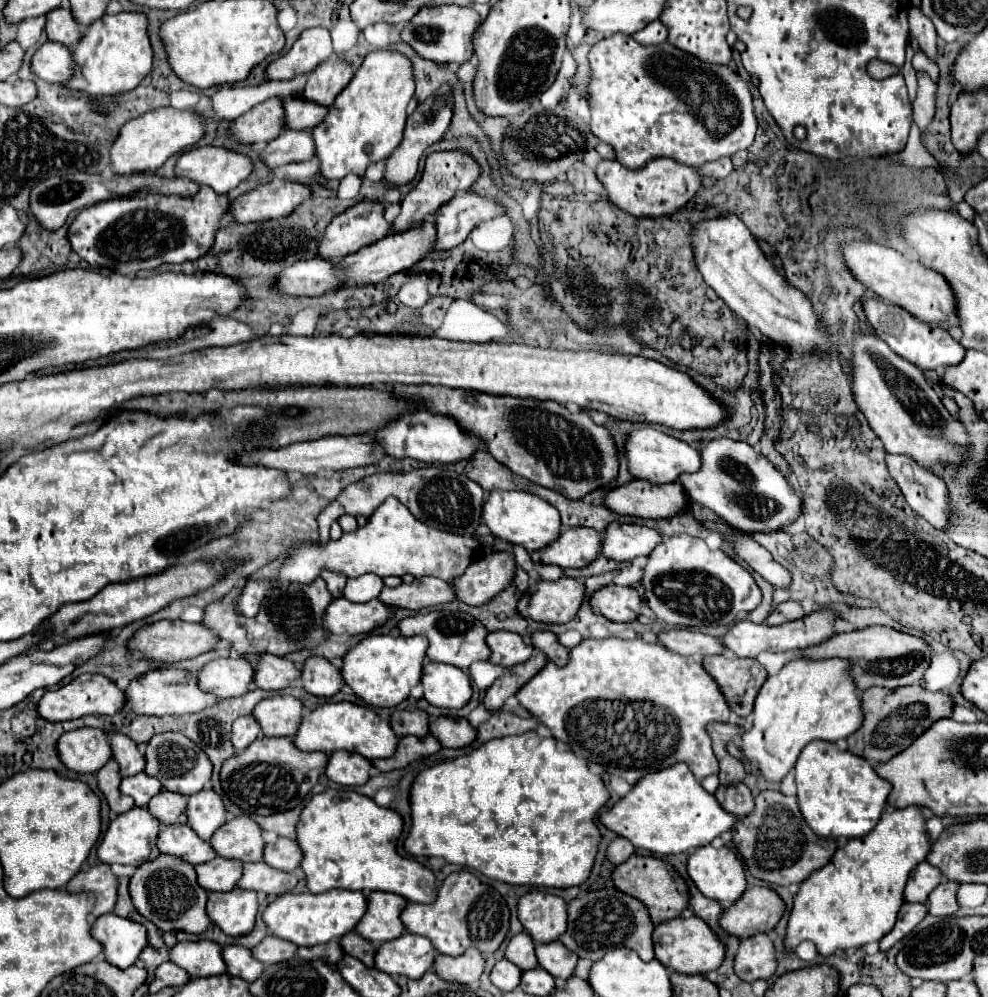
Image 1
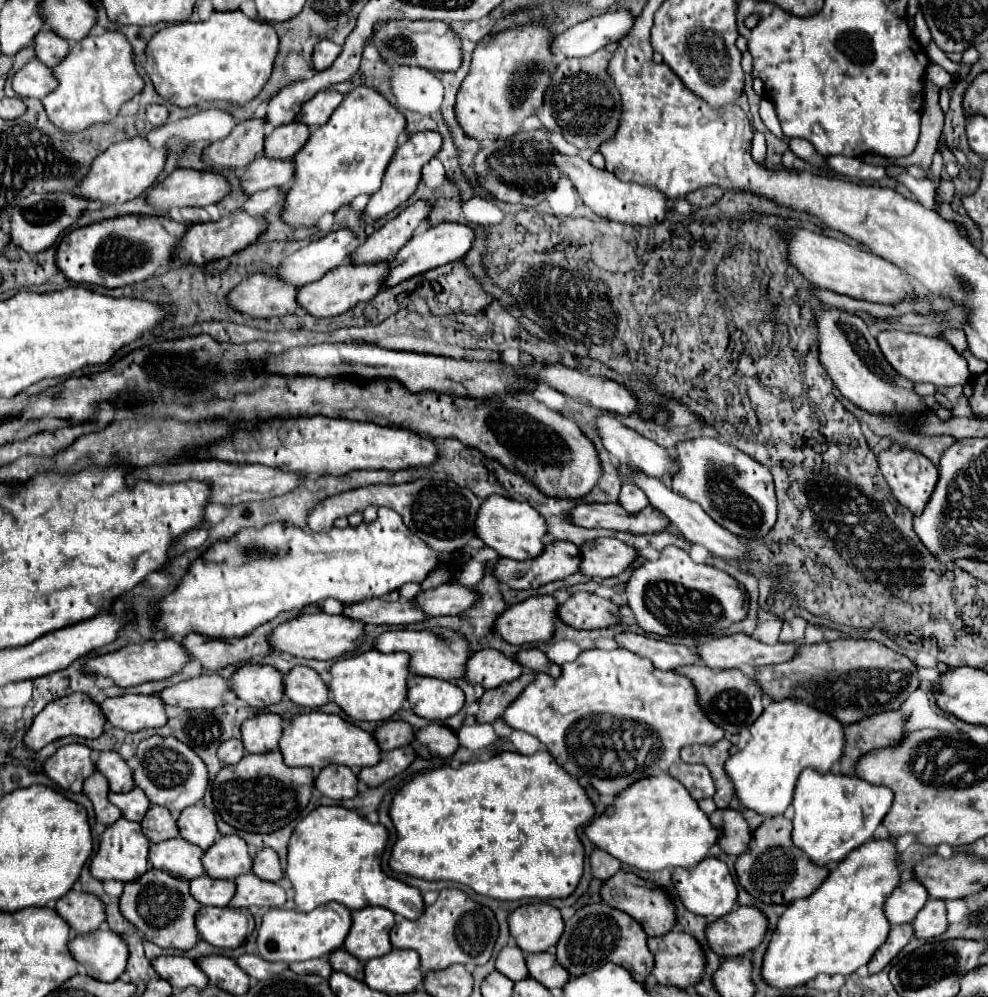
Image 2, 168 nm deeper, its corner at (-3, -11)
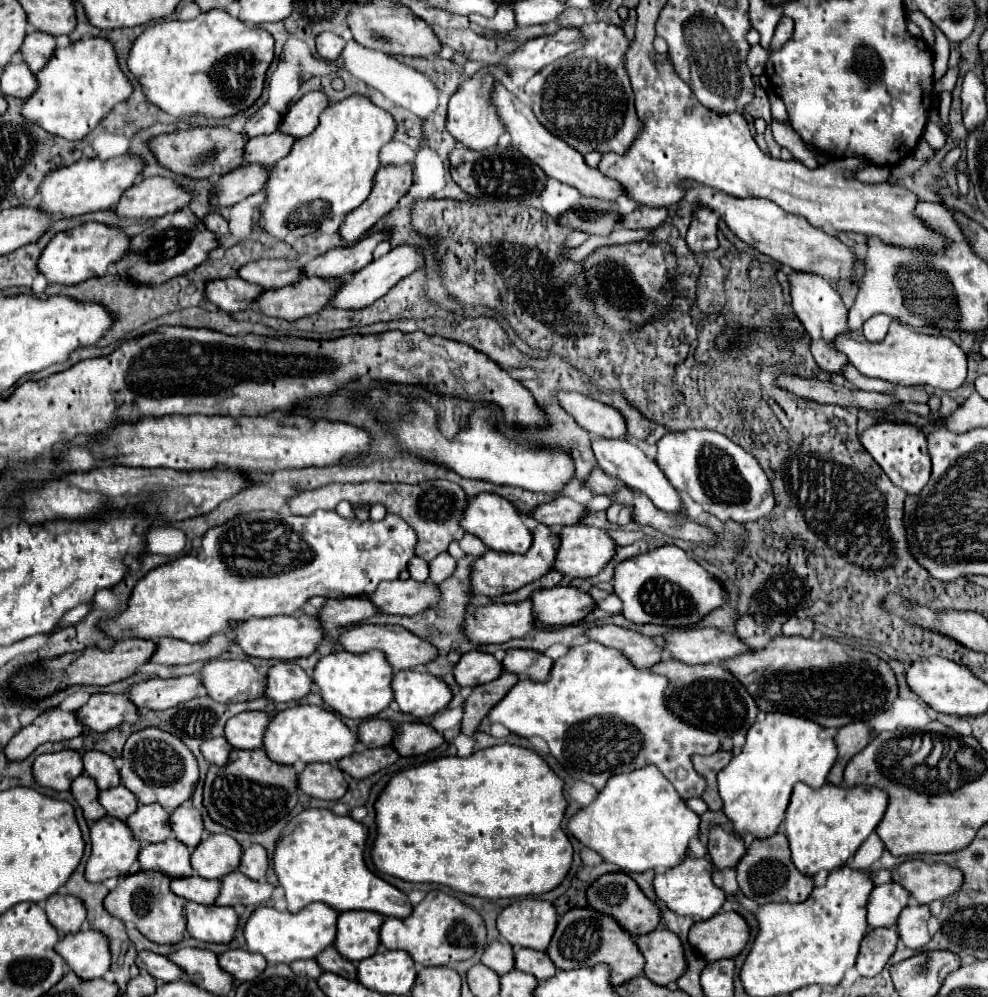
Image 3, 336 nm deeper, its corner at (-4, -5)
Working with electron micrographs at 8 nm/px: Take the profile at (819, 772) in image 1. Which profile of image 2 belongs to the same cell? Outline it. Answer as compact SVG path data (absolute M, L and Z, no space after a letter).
M805 768L797 780L793 796L793 844L819 866L841 862L851 850L873 838L873 832L889 812L891 802L893 792L885 786L869 784L859 776L823 774Z

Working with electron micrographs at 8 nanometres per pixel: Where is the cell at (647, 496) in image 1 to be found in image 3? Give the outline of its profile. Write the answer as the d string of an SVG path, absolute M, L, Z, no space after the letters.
M558 496L552 502L536 506L530 516L546 526L566 526L566 524L576 524L580 518L586 516L586 510L582 504L574 502L568 496Z

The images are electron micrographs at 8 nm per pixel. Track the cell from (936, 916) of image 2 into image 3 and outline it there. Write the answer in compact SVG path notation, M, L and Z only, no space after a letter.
M910 904L900 912L896 930L898 930L900 942L906 948L920 950L930 942L928 918L930 918L928 906L920 906L920 904Z

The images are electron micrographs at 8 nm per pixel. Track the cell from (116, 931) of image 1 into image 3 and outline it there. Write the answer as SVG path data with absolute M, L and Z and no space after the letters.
M90 928L60 938L56 952L82 980L102 978L110 968L108 938Z

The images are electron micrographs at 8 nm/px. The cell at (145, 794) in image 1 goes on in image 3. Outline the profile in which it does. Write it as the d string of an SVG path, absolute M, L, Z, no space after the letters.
M116 786L116 788L108 788L102 790L98 794L98 802L106 808L106 814L118 820L126 820L132 812L136 812L138 808L138 800L136 796L126 788L126 786Z

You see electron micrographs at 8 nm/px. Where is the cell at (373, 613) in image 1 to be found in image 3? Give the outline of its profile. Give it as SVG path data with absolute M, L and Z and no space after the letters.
M296 614L296 616L272 616L268 620L264 618L252 618L252 620L244 620L244 622L232 622L230 624L232 630L232 640L234 644L238 644L242 648L244 654L248 656L256 656L256 658L276 658L276 660L296 660L302 656L310 656L316 646L322 640L322 624L318 622L316 616L310 614Z

